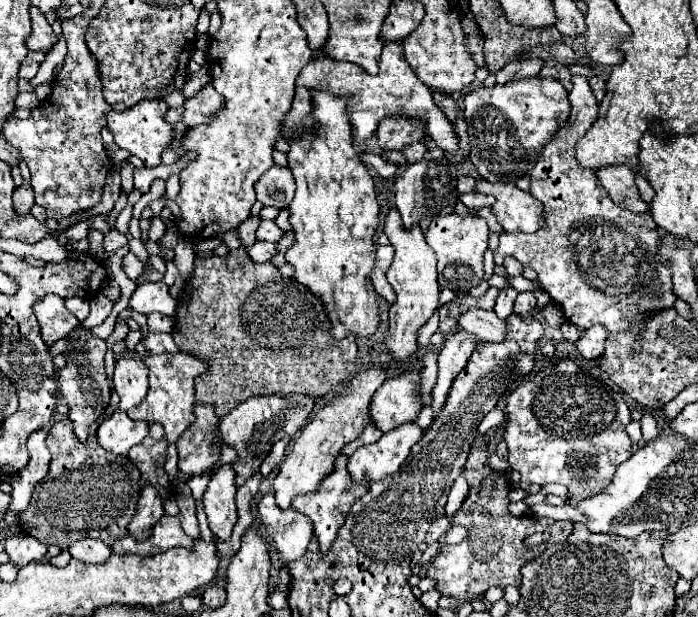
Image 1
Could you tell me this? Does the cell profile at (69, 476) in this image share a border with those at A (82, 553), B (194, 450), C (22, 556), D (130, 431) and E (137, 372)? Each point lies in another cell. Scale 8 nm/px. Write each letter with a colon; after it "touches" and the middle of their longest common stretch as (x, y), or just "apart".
A: touches (89, 537)
B: apart
C: touches (37, 539)
D: touches (99, 442)
E: touches (119, 397)

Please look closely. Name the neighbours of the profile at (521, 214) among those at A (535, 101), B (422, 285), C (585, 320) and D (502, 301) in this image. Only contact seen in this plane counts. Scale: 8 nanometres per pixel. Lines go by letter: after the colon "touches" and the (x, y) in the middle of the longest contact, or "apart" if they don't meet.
A: touches (496, 181)
B: apart
C: touches (544, 217)
D: apart

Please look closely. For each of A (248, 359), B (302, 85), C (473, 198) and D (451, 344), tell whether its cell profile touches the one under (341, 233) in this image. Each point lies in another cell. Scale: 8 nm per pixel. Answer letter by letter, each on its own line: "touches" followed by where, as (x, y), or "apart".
A: touches (325, 309)
B: touches (345, 110)
C: apart
D: apart

